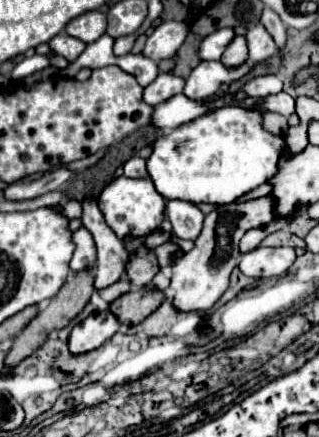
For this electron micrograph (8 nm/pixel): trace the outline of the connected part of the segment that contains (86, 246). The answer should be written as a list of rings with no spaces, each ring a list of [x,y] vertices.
[[[81,227],[79,231],[73,233],[75,241],[75,253],[71,259],[71,271],[81,271],[81,269],[93,269],[95,267],[95,243],[91,239],[91,233]]]

